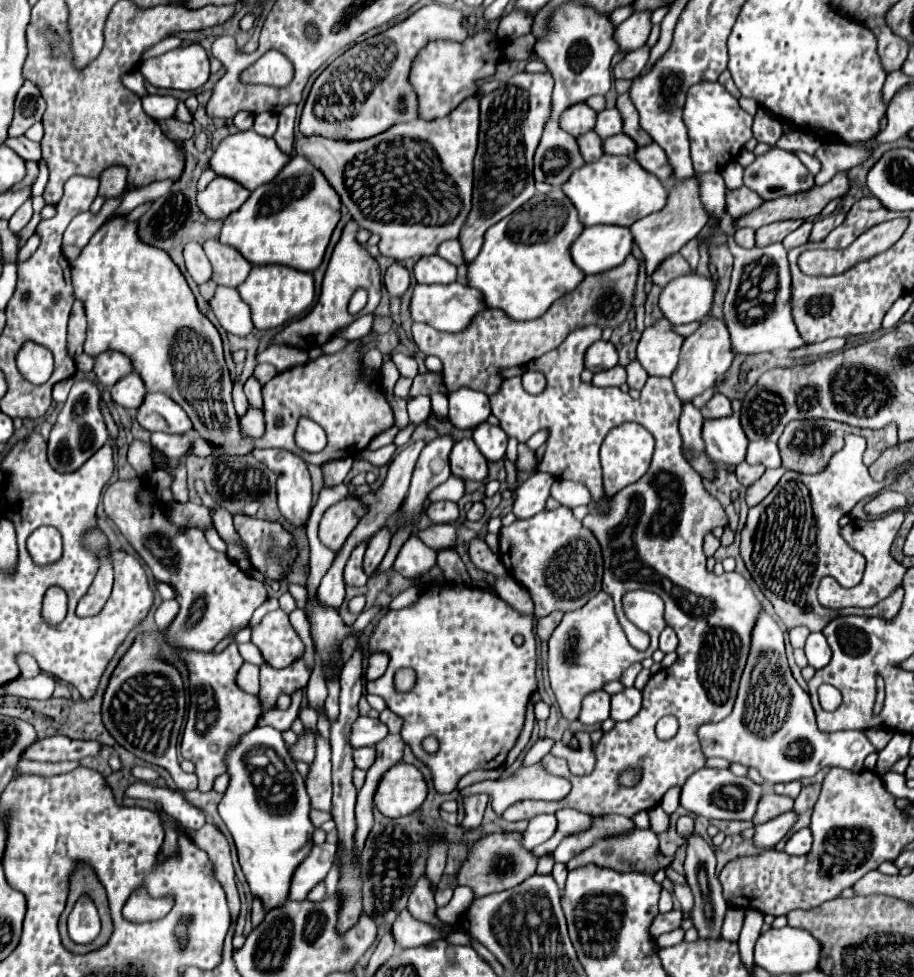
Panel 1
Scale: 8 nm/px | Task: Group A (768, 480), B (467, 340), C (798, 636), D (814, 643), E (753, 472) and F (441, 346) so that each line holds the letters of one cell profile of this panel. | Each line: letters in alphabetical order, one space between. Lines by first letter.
A
B F
C
D
E

